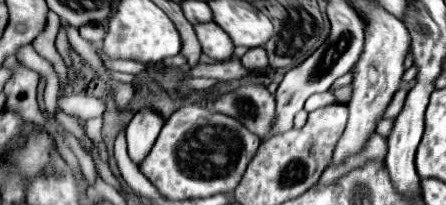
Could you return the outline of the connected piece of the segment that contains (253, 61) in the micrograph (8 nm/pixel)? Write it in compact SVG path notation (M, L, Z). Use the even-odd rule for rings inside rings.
M251 48L245 52L245 56L241 58L241 62L247 66L247 68L253 68L253 70L261 70L267 66L267 56L265 56L265 50L263 48Z

